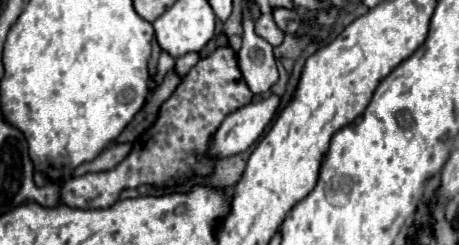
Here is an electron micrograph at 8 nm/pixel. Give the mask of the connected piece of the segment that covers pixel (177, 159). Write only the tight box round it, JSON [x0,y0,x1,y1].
[60,46,252,208]

